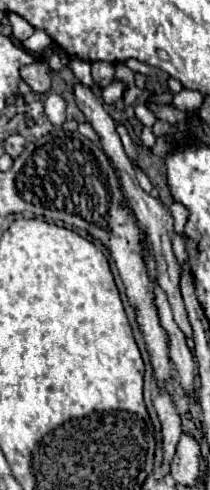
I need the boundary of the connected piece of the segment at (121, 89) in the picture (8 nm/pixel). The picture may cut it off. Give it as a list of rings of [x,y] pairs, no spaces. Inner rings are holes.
[[[114,78],[108,86],[100,88],[100,92],[102,92],[102,100],[104,100],[106,104],[116,104],[116,102],[124,96],[126,88],[128,88],[128,84],[126,84],[124,80],[116,80],[116,78]]]

